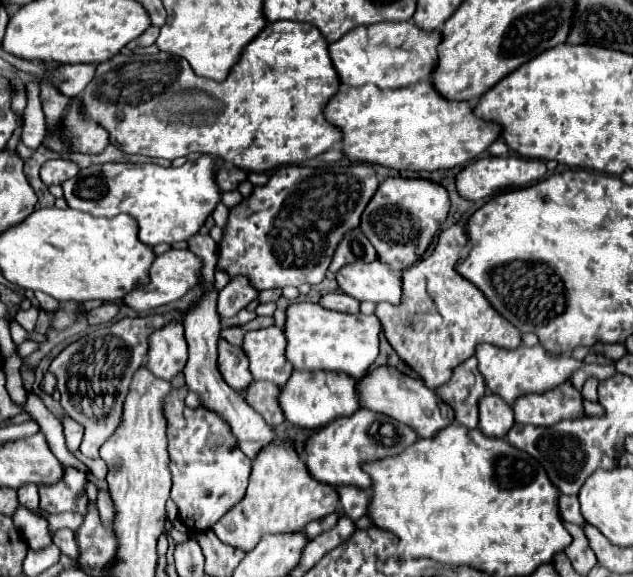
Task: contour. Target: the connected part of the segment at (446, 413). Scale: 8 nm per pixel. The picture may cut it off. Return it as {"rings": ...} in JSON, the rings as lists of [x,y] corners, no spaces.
{"rings":[[[379,367],[365,379],[361,379],[361,407],[373,409],[377,413],[385,413],[397,421],[403,421],[411,429],[417,431],[419,437],[431,437],[439,429],[453,423],[455,413],[449,405],[445,405],[431,389],[425,389],[421,379],[407,377],[393,367]]]}

